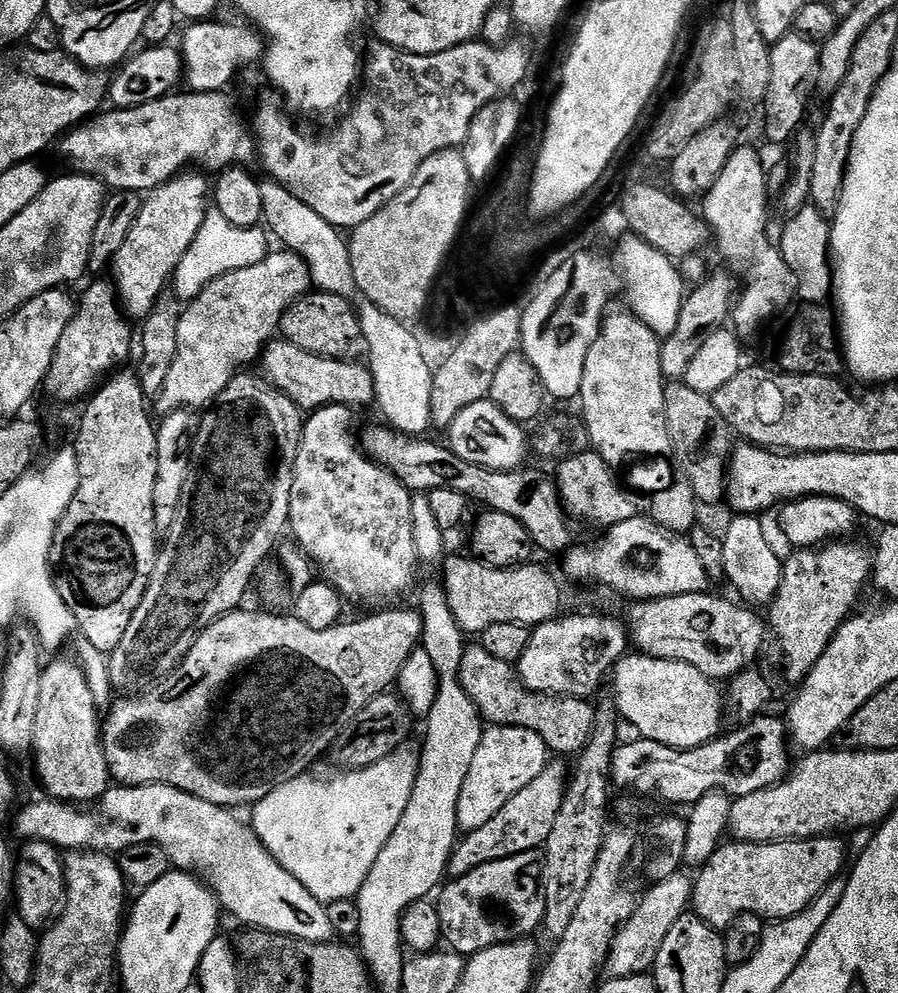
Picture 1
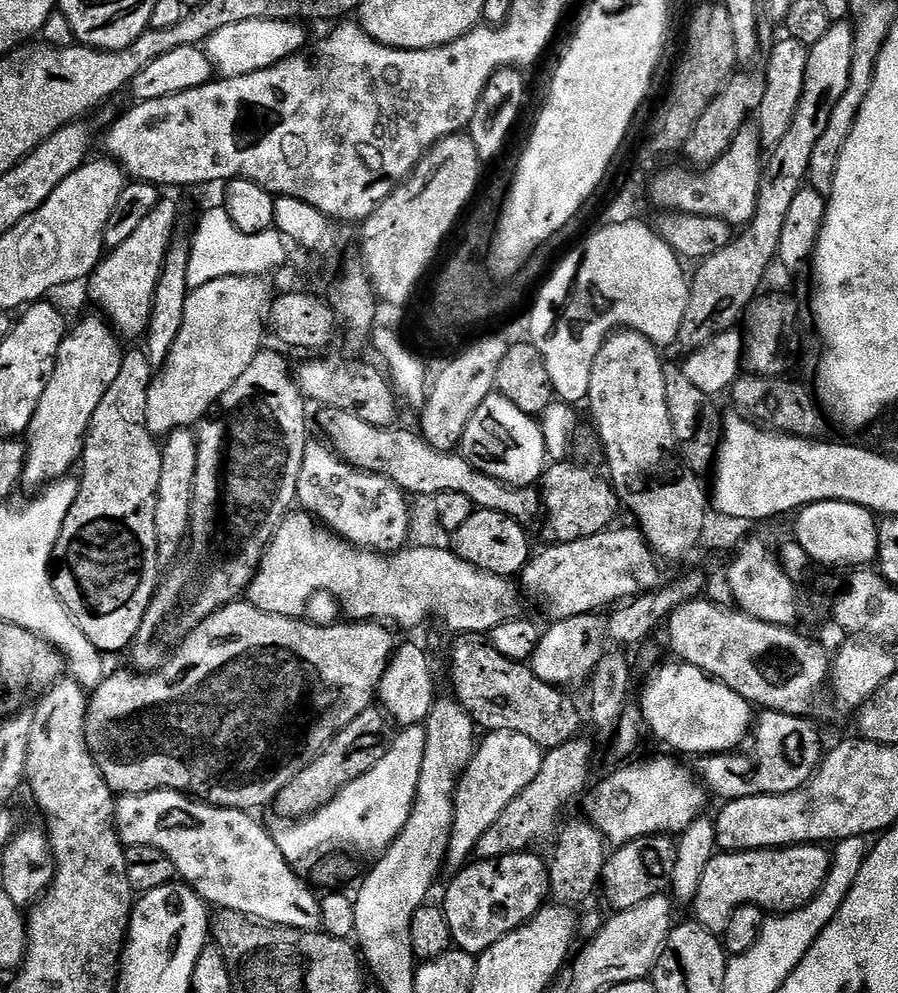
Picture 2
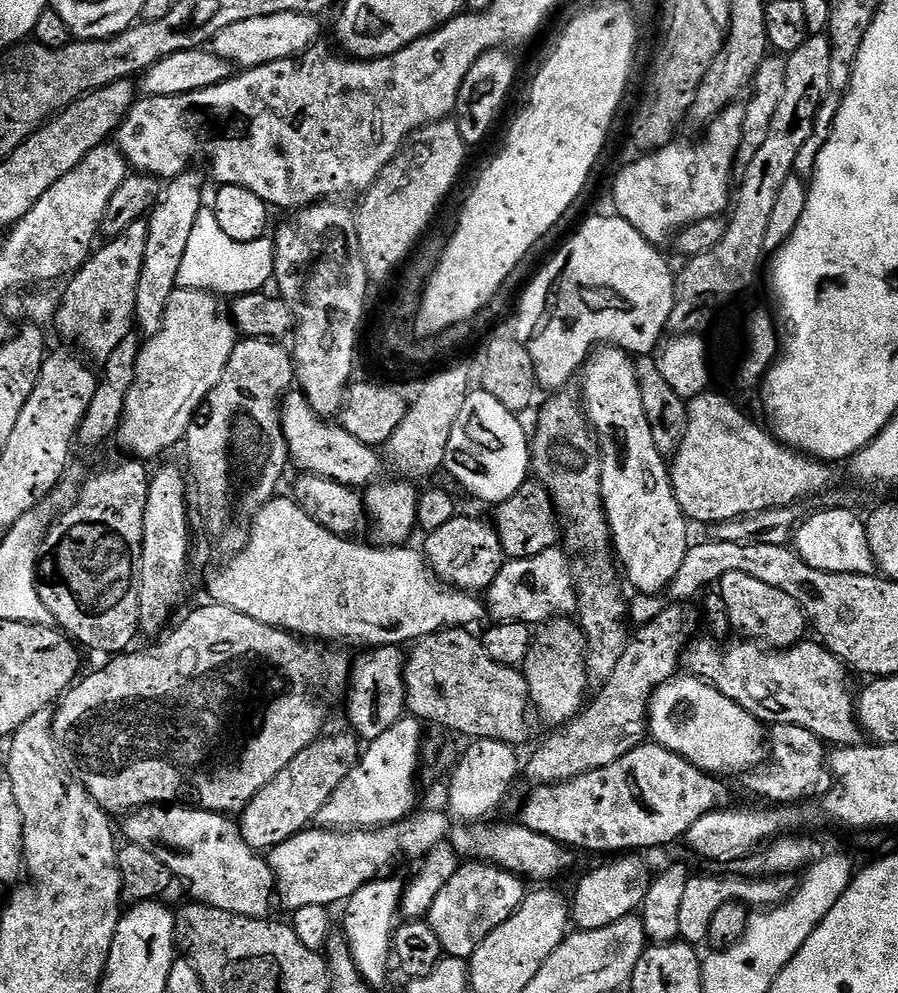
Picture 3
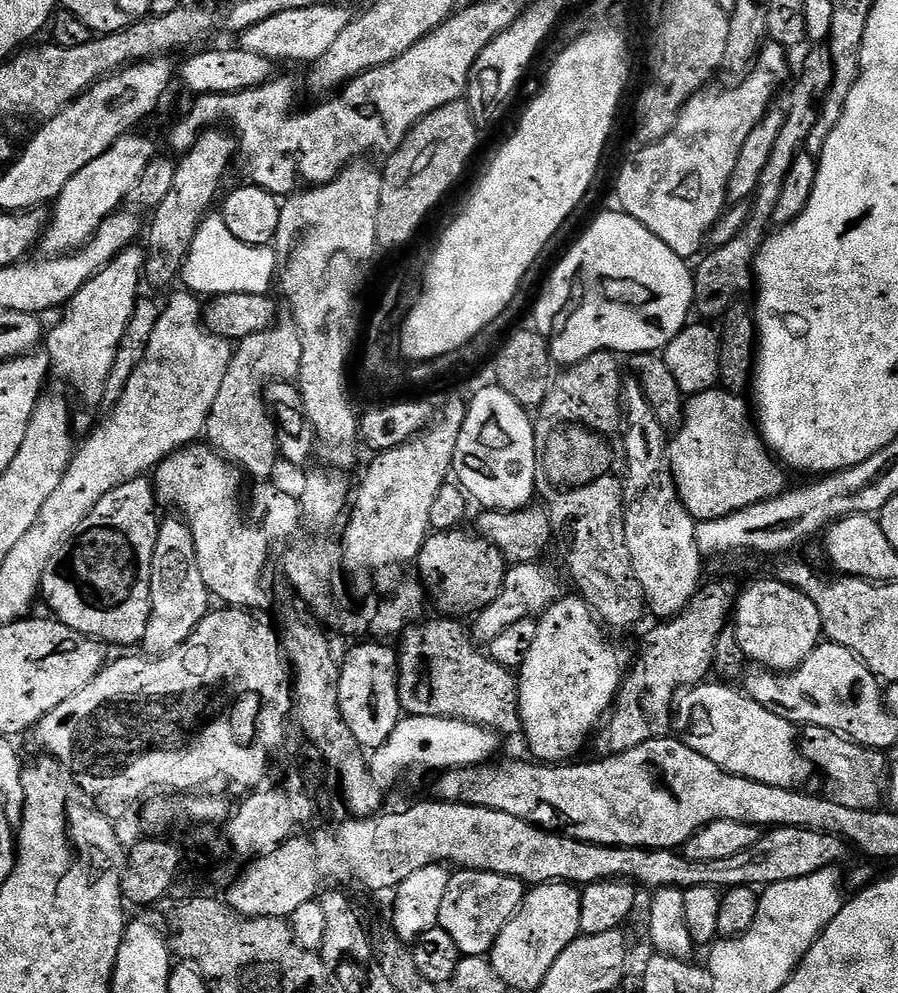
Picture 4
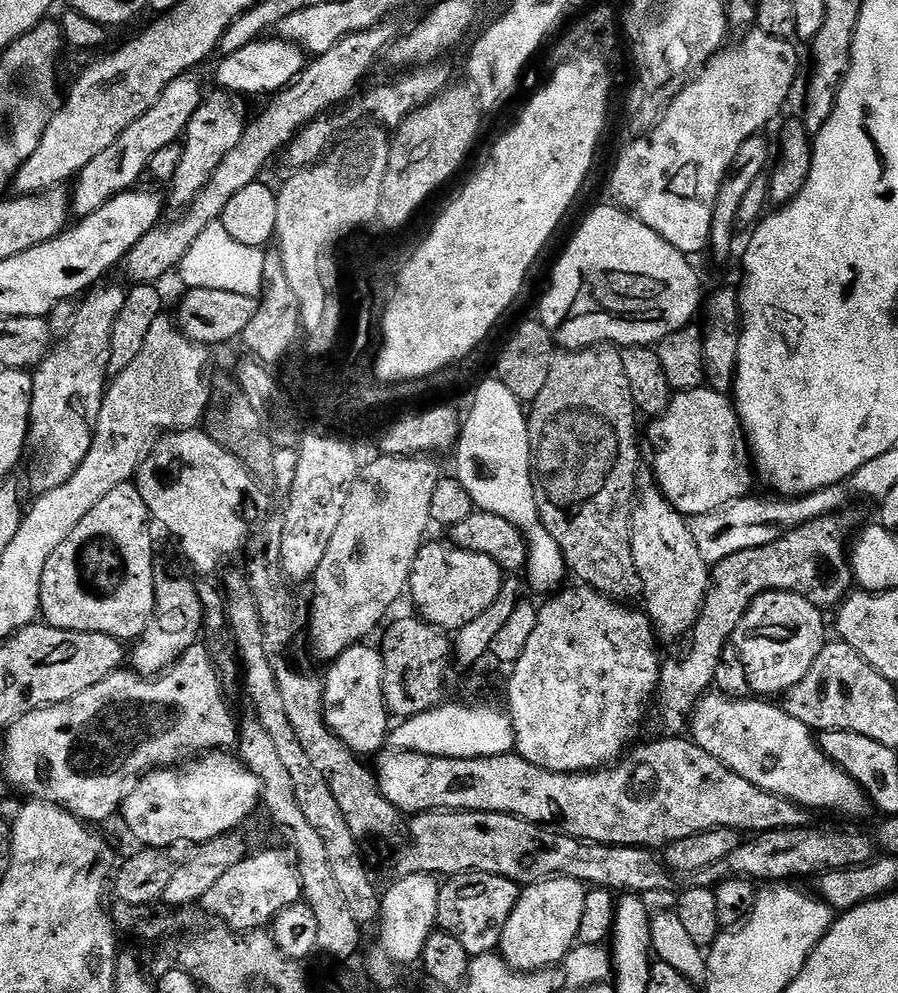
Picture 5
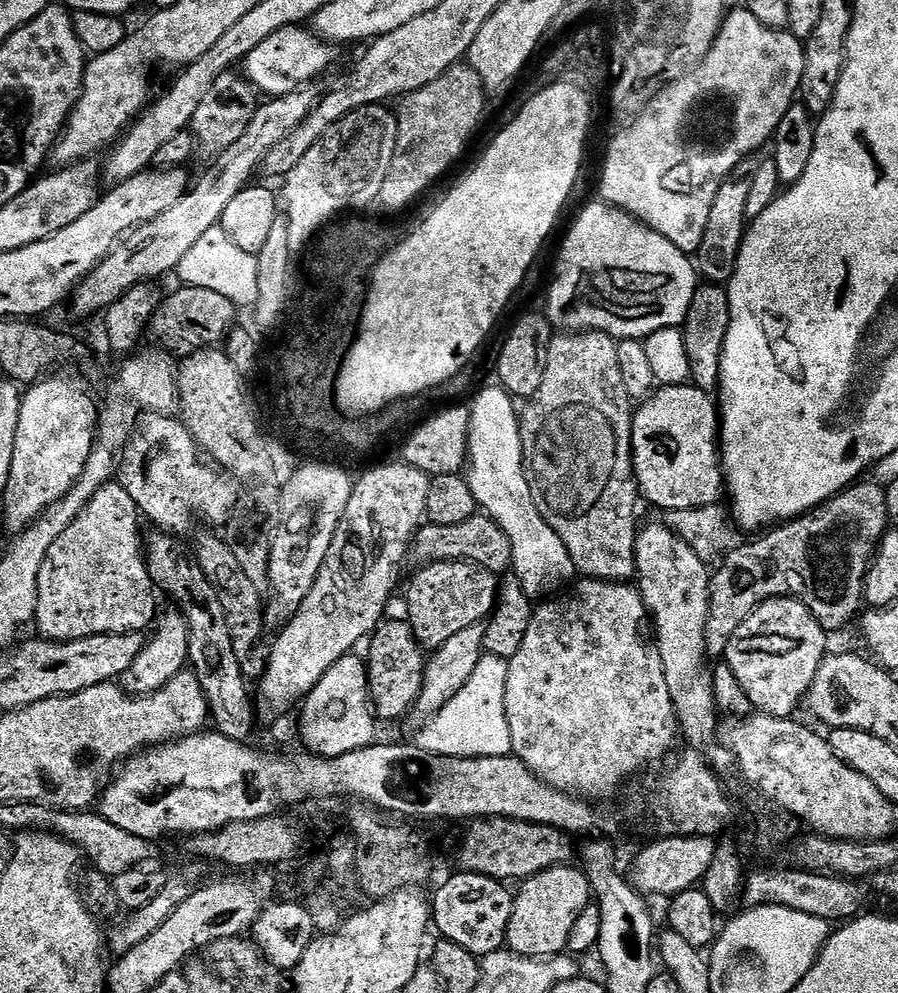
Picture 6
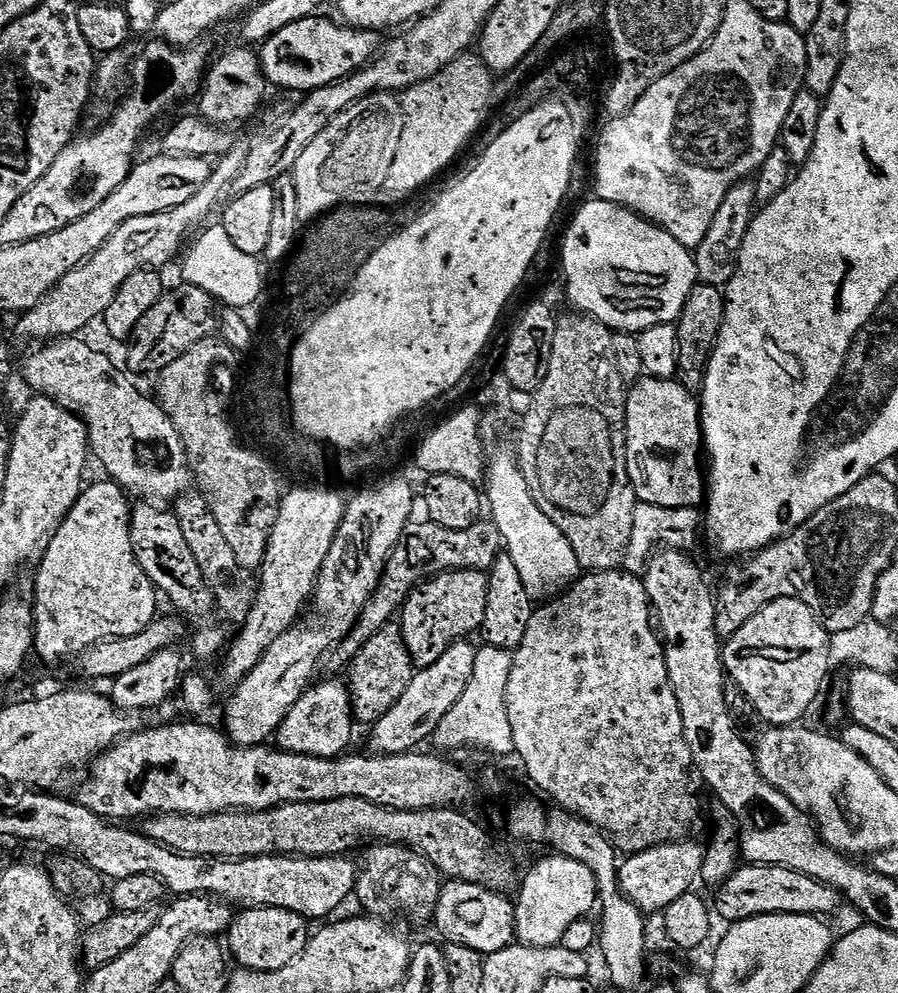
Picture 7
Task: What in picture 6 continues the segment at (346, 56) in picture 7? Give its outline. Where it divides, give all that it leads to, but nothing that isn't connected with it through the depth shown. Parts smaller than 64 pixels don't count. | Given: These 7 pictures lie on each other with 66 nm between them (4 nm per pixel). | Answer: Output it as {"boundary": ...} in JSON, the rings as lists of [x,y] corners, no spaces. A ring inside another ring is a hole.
{"boundary":[[[304,26],[283,28],[270,34],[270,38],[266,38],[266,42],[259,44],[255,50],[250,50],[242,62],[242,74],[252,83],[257,93],[268,98],[294,94],[316,82],[312,80],[318,79],[331,66],[337,49],[317,36],[315,31],[308,29],[307,32],[306,29]]]}

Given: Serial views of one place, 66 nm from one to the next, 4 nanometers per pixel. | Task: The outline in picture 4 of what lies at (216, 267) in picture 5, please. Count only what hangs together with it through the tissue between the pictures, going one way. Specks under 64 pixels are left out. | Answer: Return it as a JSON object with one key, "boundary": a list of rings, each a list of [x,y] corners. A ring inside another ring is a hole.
{"boundary":[[[209,214],[204,217],[194,234],[194,242],[184,260],[183,287],[204,298],[226,294],[269,295],[277,279],[276,249],[272,246],[254,246],[234,238],[226,226],[223,215]]]}

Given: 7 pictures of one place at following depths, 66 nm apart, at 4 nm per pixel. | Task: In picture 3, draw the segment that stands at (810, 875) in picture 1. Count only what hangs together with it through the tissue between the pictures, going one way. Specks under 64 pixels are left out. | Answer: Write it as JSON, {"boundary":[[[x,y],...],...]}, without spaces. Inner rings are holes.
{"boundary":[[[743,874],[736,876],[696,876],[689,875],[686,891],[682,897],[682,914],[680,915],[680,933],[685,941],[694,946],[705,943],[710,934],[710,926],[714,922],[714,914],[726,906],[731,900],[741,900],[749,906],[775,906],[784,903],[798,884],[791,875],[769,876],[767,878],[749,878]]]}

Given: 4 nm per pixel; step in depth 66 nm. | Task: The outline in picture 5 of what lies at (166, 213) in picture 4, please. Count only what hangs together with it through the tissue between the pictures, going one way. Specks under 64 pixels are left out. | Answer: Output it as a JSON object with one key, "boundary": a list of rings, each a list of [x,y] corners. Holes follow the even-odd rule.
{"boundary":[[[216,90],[205,95],[204,100],[198,106],[194,118],[190,118],[188,128],[182,137],[182,147],[180,149],[180,161],[176,167],[176,173],[172,176],[172,182],[167,189],[166,204],[169,209],[187,210],[191,208],[193,202],[202,194],[204,187],[214,178],[214,170],[218,170],[222,158],[242,142],[244,129],[250,123],[250,114],[245,97],[238,96],[234,92]]]}

